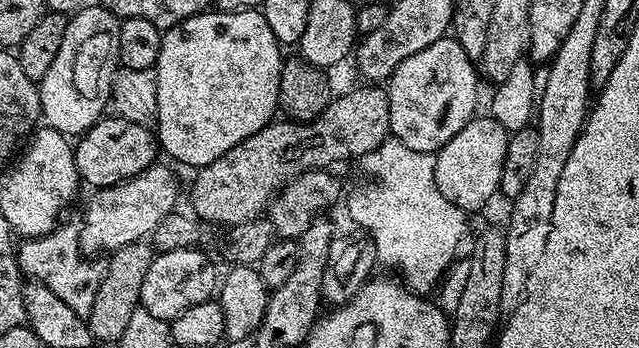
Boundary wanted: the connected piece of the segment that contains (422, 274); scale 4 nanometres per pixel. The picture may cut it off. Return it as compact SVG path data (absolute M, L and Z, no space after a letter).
M389 137L382 145L378 145L378 149L366 153L362 160L365 173L376 182L376 187L360 187L348 199L348 215L360 226L357 228L371 239L377 260L388 267L397 267L404 286L417 293L437 290L448 266L457 258L459 251L456 250L464 239L466 213L458 209L458 205L446 201L442 193L438 193L438 185L434 181L435 164L435 154L415 151L394 137Z

